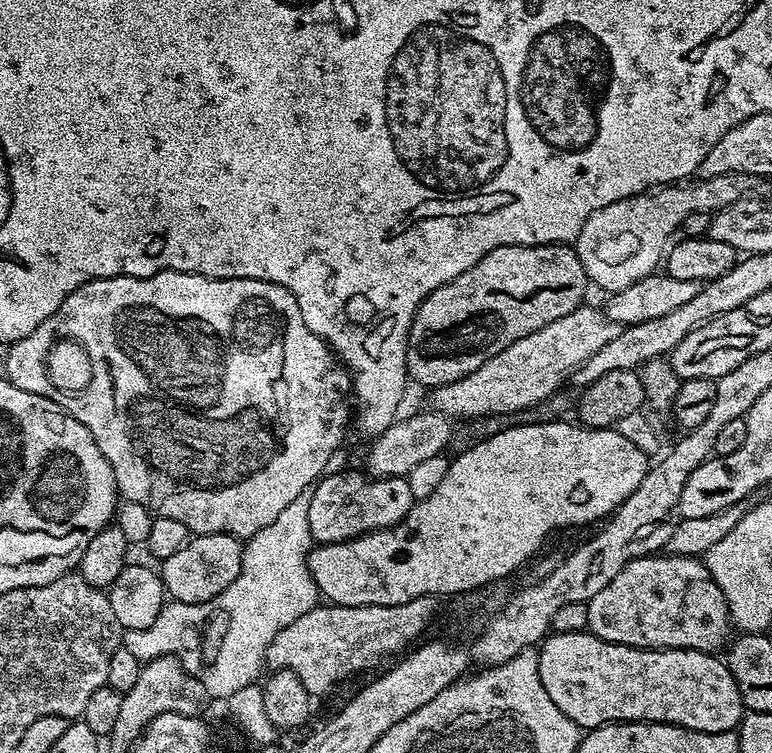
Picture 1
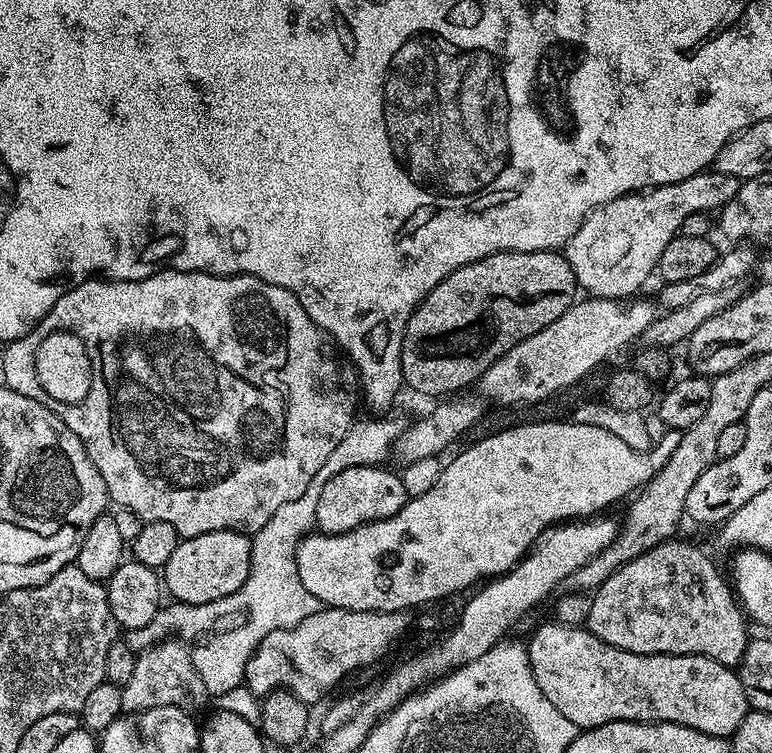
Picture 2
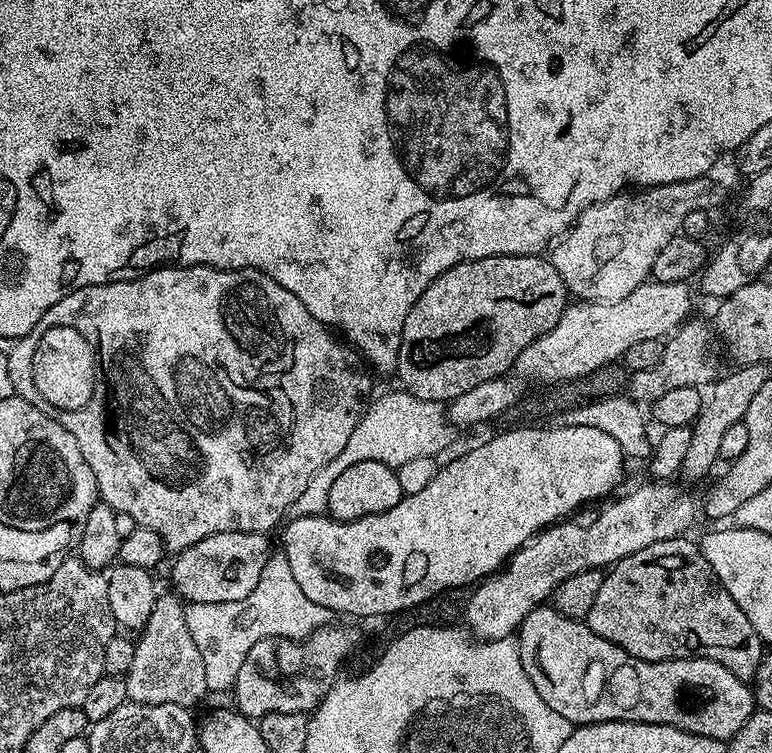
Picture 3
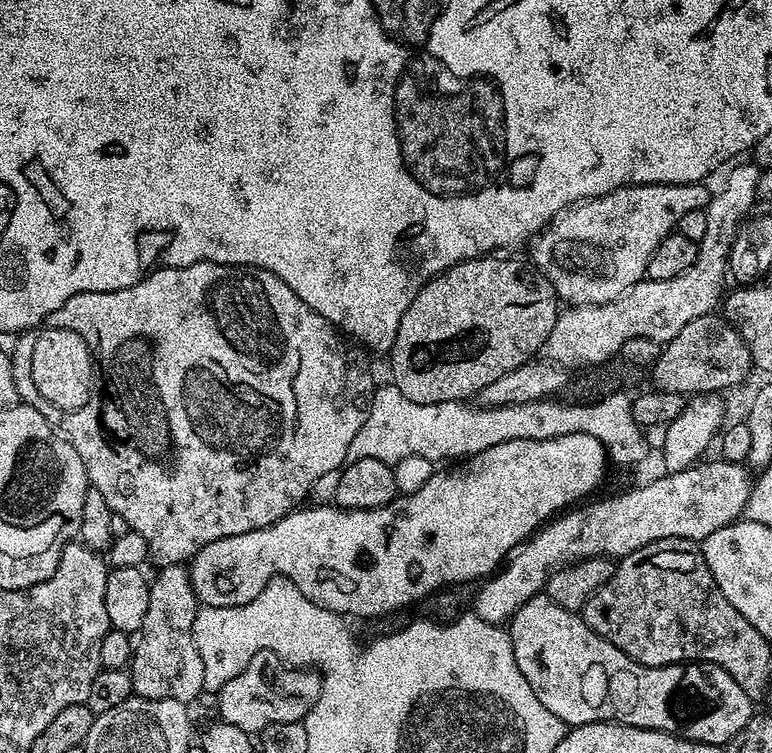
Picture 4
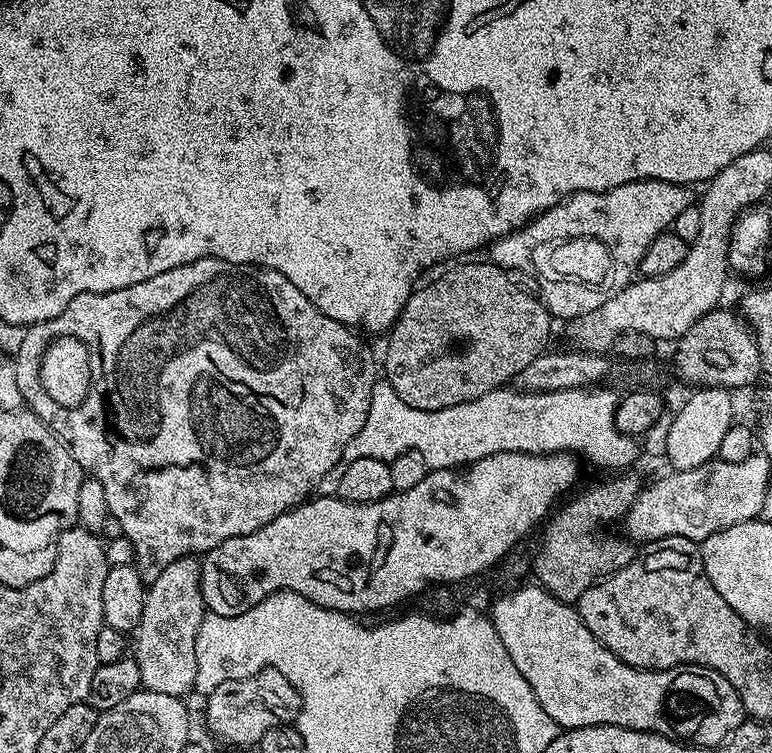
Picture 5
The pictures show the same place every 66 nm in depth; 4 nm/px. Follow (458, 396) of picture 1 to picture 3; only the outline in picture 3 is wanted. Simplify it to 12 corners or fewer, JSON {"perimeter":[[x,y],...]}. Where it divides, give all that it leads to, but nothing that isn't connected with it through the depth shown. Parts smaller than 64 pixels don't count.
{"perimeter":[[687,283],[569,303],[518,354],[536,386],[617,363],[689,319]]}

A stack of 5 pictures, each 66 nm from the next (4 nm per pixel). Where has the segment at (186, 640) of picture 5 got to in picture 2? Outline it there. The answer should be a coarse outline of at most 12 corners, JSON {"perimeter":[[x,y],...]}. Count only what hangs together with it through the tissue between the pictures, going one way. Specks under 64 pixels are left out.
{"perimeter":[[165,638],[136,657],[128,714],[193,710],[210,693],[188,645]]}

